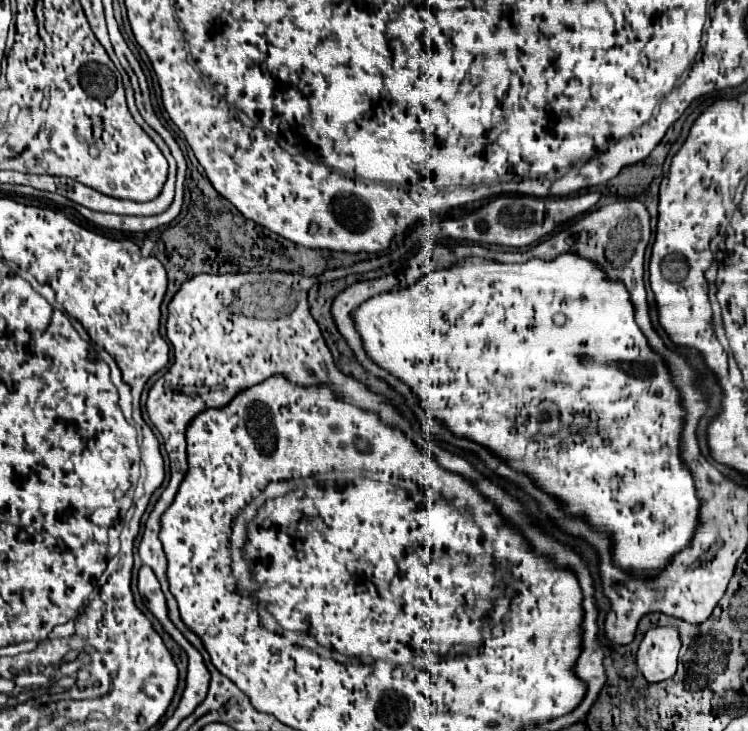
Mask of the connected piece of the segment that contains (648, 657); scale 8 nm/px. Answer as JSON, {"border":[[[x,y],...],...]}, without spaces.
{"border":[[[651,628],[637,650],[637,666],[650,683],[663,682],[677,672],[679,634],[675,628]]]}

